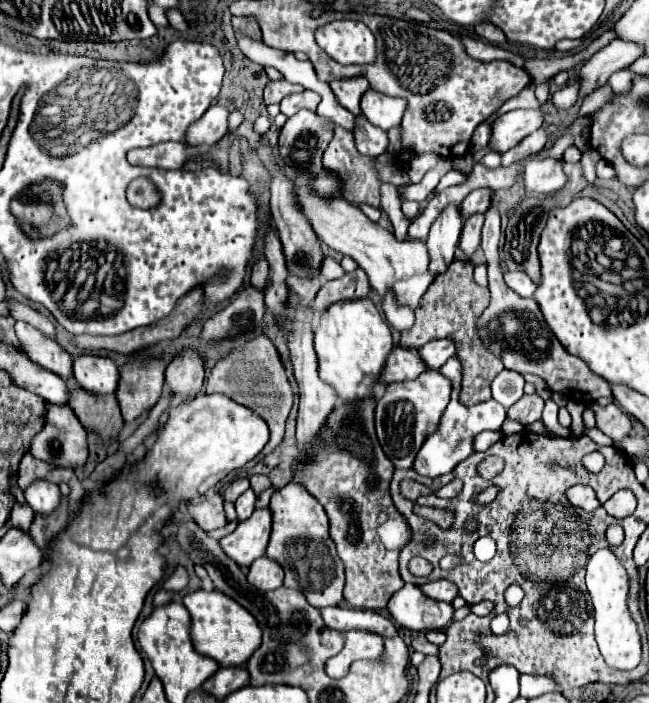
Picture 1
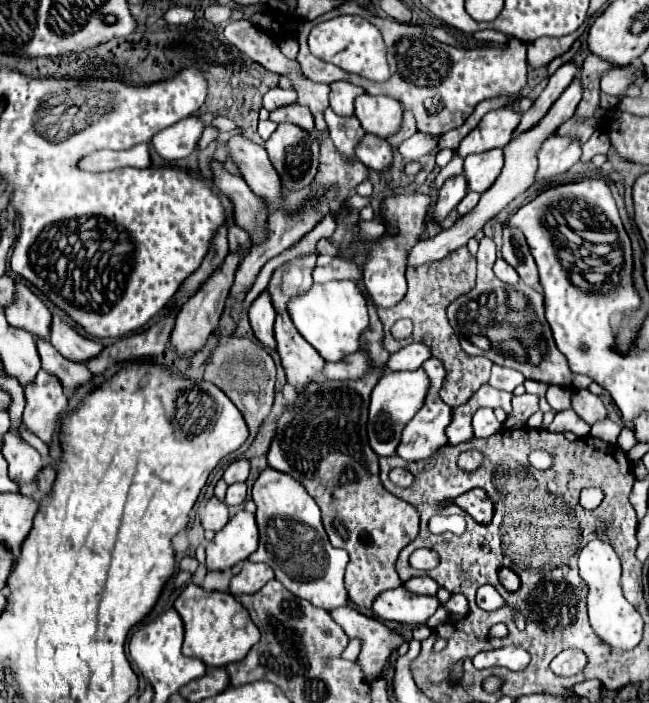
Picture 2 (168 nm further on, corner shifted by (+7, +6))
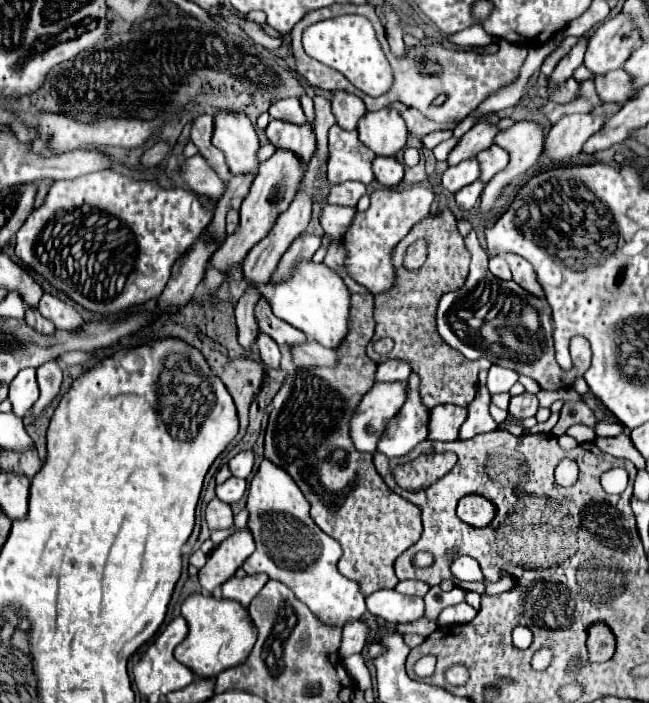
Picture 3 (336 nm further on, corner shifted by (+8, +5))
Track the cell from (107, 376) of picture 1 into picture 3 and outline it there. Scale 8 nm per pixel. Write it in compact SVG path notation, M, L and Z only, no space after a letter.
M43 293L39 301L39 311L47 319L51 319L55 327L61 327L61 329L77 329L83 323L83 317L75 309L75 305L53 293Z

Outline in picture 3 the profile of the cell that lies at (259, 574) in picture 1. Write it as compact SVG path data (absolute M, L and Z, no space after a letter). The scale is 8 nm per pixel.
M265 573L257 575L247 575L243 579L231 577L227 583L223 583L223 597L239 601L243 607L249 607L251 599L263 589L263 585L269 581Z

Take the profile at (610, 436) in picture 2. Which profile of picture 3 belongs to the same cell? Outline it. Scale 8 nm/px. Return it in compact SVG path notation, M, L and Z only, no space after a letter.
M573 401L573 403L565 403L563 409L561 409L561 417L557 421L557 425L551 429L551 433L555 437L561 437L565 435L567 427L571 427L573 423L583 423L583 425L589 425L593 427L597 423L593 411L583 403L583 401Z

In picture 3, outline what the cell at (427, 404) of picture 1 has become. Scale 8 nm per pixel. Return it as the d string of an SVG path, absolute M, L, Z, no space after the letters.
M377 383L357 405L349 421L349 435L357 451L375 453L377 439L385 431L385 423L397 415L405 403L405 383Z

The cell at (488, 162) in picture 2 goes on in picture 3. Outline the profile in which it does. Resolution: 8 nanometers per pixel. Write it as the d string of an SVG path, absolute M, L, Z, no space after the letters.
M493 145L485 151L481 151L477 155L477 159L479 159L479 165L481 165L481 177L479 179L483 183L487 183L493 175L497 175L499 171L503 171L507 167L509 153L505 149L501 149L499 145Z

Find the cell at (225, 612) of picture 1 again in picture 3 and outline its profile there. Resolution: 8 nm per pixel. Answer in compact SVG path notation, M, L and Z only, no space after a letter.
M189 595L181 605L181 615L189 625L189 633L177 645L175 659L189 667L197 677L215 679L221 671L245 663L257 641L257 629L253 627L247 609L243 609L237 601L217 601L209 595Z

